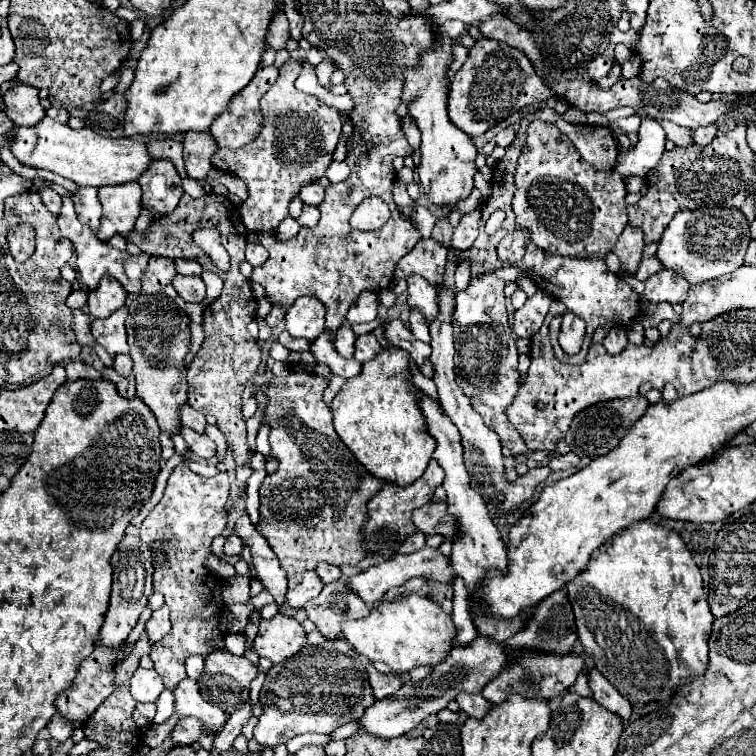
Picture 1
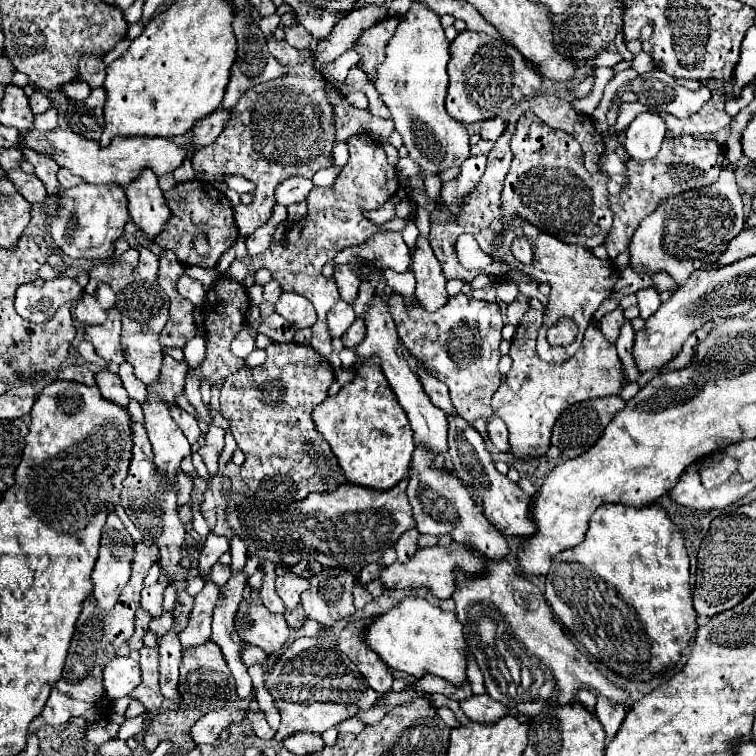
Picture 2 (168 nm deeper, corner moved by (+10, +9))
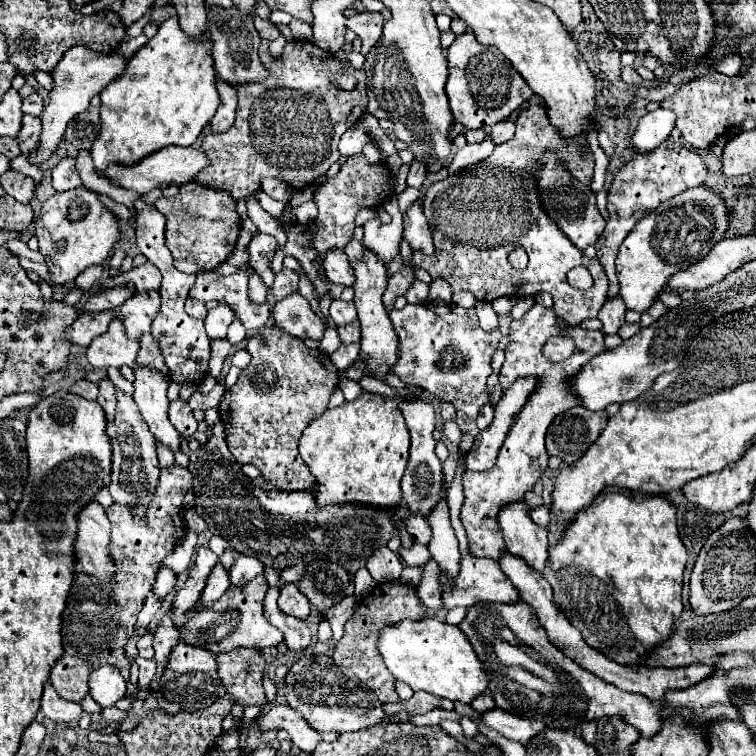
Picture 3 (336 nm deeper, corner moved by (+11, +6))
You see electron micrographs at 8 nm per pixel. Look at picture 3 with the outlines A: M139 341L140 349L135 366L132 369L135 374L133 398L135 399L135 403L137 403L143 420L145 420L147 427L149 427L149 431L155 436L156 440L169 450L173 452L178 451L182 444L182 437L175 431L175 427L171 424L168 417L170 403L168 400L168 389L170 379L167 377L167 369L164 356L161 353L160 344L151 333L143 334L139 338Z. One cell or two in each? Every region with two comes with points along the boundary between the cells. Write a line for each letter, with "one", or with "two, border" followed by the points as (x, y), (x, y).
A: two, border (136, 363), (151, 364), (166, 373)

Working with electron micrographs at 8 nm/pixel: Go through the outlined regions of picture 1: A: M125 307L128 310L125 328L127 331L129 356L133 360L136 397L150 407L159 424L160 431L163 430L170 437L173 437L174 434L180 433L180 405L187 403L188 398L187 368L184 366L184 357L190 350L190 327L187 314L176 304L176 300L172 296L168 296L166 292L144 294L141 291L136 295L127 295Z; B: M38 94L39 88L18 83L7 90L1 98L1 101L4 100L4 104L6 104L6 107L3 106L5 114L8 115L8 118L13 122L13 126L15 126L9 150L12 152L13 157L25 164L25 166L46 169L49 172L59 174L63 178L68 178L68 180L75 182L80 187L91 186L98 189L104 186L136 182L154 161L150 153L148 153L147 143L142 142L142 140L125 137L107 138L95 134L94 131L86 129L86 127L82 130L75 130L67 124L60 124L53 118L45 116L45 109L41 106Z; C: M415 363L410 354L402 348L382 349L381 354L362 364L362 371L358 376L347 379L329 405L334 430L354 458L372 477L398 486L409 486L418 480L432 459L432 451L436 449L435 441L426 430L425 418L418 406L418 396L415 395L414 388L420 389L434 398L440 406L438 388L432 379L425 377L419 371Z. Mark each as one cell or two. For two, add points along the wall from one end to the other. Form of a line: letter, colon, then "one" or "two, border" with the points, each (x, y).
A: one
B: two, border (45, 117), (35, 125), (15, 127)
C: two, border (411, 358), (407, 366), (414, 387)

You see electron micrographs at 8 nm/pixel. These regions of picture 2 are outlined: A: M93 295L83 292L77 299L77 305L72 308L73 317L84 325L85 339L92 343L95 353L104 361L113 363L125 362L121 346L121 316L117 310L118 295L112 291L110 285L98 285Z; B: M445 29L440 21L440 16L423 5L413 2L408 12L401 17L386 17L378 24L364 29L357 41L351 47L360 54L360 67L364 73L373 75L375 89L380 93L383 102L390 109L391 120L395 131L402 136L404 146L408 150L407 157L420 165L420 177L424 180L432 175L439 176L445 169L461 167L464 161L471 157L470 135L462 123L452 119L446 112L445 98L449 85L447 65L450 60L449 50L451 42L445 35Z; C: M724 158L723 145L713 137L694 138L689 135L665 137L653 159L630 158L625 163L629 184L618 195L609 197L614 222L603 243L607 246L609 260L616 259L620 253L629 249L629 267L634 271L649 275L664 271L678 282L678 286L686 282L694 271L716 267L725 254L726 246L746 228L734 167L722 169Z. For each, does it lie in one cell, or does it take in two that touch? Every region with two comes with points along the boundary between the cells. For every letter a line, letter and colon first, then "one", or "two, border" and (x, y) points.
A: two, border (115, 305), (110, 306), (105, 311), (106, 317), (104, 321), (98, 324), (83, 324)
B: two, border (399, 17), (397, 26), (385, 47), (385, 59), (377, 67), (374, 76)
C: two, border (723, 170), (711, 184), (668, 196), (639, 223), (631, 236), (629, 248)

